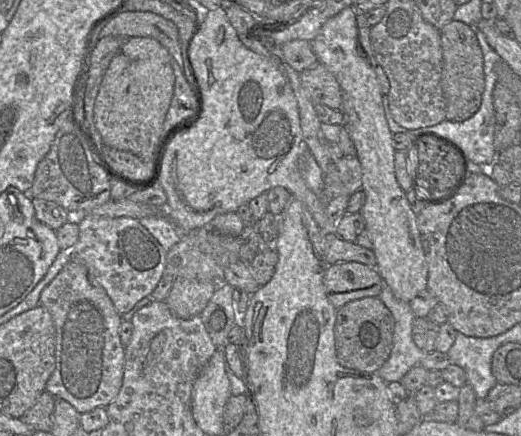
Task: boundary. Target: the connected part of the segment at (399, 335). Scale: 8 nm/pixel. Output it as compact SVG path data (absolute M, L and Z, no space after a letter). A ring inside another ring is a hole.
M384 284L378 298L390 310L395 321L393 347L388 360L376 373L386 383L400 382L403 376L417 366L426 352L418 348L412 337L412 324L416 316L409 303L394 296Z

